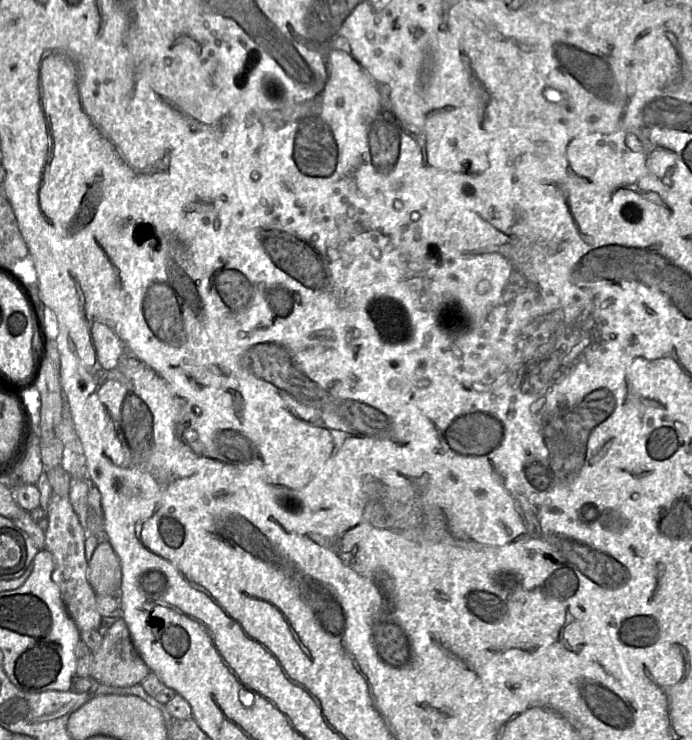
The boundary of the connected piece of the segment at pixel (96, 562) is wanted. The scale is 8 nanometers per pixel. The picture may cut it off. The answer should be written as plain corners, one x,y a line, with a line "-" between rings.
107,539
99,542
92,558
88,561
87,580
96,595
120,597
121,563

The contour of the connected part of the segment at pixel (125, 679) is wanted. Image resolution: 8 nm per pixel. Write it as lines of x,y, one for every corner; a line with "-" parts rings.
122,617
108,628
102,643
93,653
91,678
116,687
141,683
151,670
134,647

